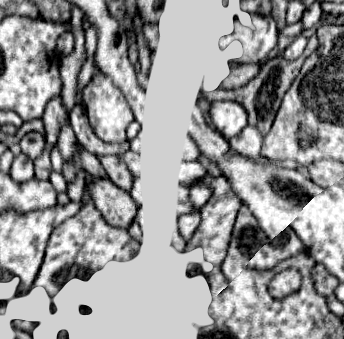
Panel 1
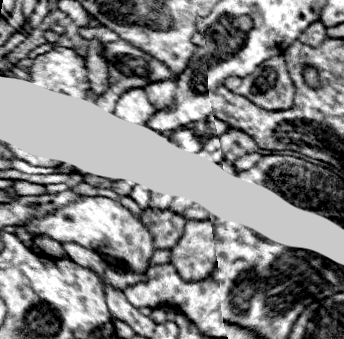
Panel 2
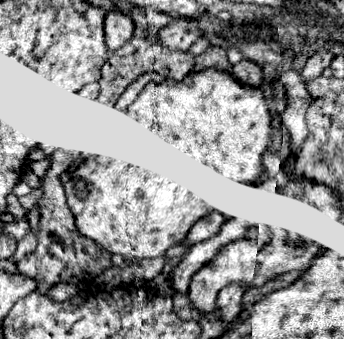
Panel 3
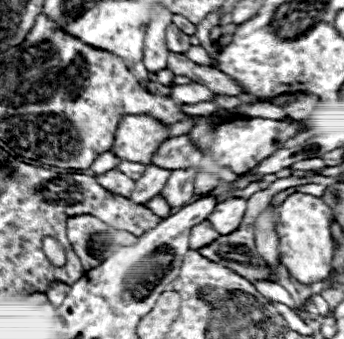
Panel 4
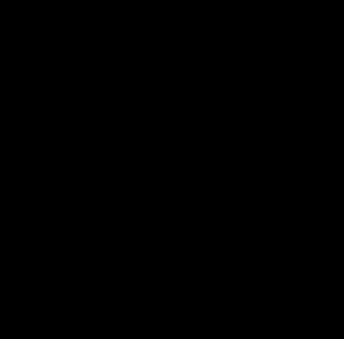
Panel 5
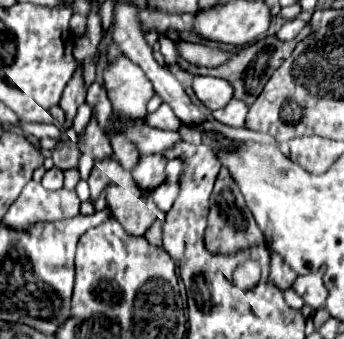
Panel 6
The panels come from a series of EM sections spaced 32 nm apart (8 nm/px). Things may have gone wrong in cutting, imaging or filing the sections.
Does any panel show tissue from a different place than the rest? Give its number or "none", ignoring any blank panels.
3

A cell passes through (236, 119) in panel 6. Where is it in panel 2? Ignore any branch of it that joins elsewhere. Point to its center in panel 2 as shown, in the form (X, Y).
(161, 93)

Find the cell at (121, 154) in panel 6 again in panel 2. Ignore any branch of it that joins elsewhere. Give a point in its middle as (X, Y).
(166, 230)

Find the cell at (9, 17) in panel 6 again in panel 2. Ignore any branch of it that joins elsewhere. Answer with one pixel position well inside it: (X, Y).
(62, 297)

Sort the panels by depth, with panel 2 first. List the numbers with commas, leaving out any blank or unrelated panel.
2, 4, 1, 6

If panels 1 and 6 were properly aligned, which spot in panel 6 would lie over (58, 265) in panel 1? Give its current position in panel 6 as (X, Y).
(88, 276)

